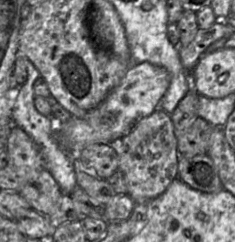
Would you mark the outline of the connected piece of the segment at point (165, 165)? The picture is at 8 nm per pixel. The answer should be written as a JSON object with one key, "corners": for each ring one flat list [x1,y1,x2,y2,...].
{"corners":[[161,108,139,120,126,136,110,143,118,154,119,170,126,179,135,203,149,202,162,195,178,178,179,151,171,115]]}

